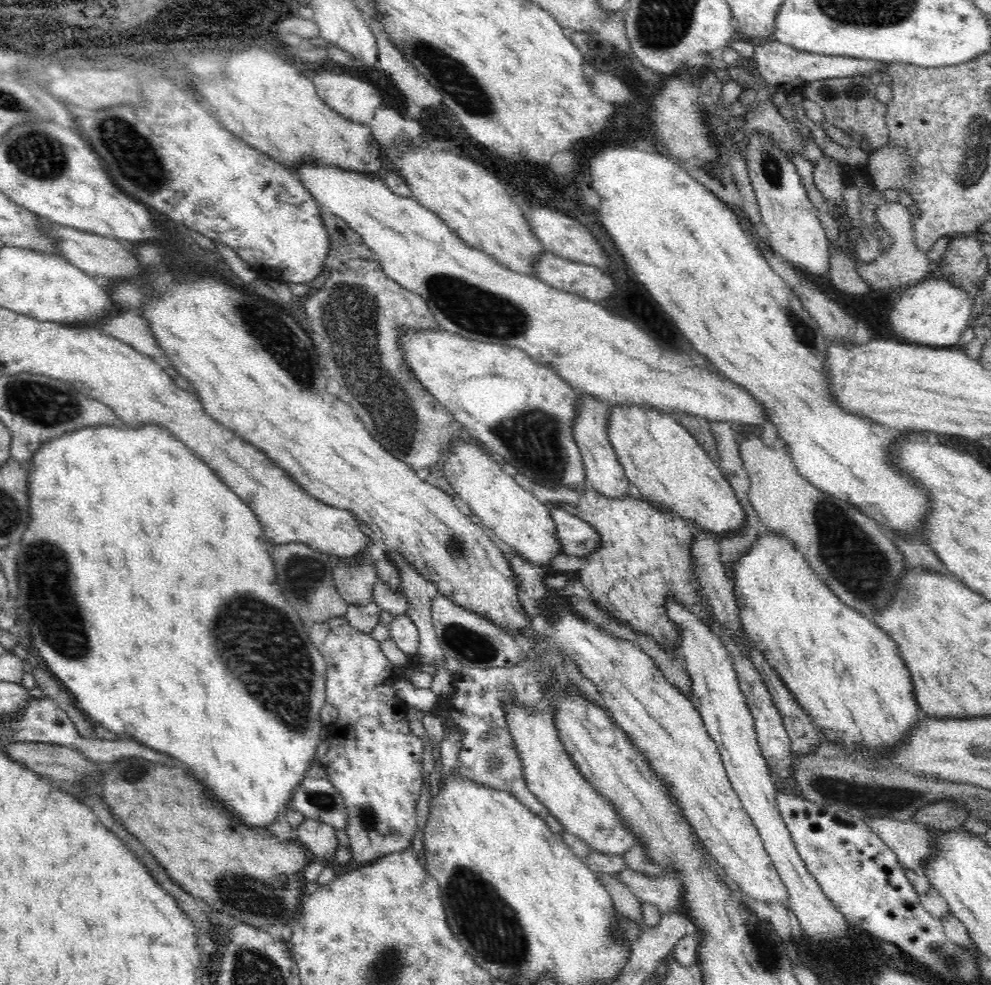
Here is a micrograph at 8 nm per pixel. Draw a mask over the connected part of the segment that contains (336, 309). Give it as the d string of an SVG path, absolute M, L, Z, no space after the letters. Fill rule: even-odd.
M354 259L345 262L342 268L332 271L324 287L311 291L303 304L308 324L314 326L312 330L318 336L318 340L314 342L316 350L318 354L328 356L328 374L340 386L340 400L356 411L382 448L398 457L398 460L409 464L412 470L431 470L440 465L444 450L450 446L452 439L465 435L464 429L406 366L402 349L398 345L399 336L403 335L406 329L442 329L428 303L419 294L392 280L376 259ZM364 284L380 284L380 288L364 288Z

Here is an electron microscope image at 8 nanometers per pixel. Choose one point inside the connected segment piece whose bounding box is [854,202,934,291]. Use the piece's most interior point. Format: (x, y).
(904, 263)

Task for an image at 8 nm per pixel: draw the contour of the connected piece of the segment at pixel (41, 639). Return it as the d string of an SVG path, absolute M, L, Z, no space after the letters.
M117 424L98 425L97 427L82 427L78 430L68 431L64 435L48 439L45 444L42 444L33 454L31 464L26 469L28 469L29 514L31 519L24 536L22 536L22 552L18 554L18 582L20 582L20 600L18 600L18 603L20 604L20 610L22 610L22 622L26 622L30 634L34 638L34 648L38 650L38 654L44 660L44 664L48 666L48 670L54 674L54 678L56 677L58 682L59 680L62 682L64 689L70 691L76 707L88 714L88 718L92 718L94 722L100 722L101 726L104 726L104 730L111 734L117 734L124 739L134 738L136 742L142 742L148 748L173 756L188 770L188 773L192 773L204 785L204 789L210 797L214 797L216 801L220 800L218 803L222 803L224 809L228 809L232 815L238 816L248 826L256 826L258 829L266 827L267 829L268 825L276 821L277 814L282 808L289 808L295 788L308 777L307 770L310 768L311 761L317 758L317 746L325 738L327 725L322 723L320 719L320 710L322 710L325 703L327 664L322 653L309 638L309 631L305 624L301 622L299 613L289 604L278 585L275 563L267 549L270 543L264 537L262 525L260 525L254 511L235 492L232 492L214 474L214 471L184 443L181 443L166 428L154 424L135 427L127 425L126 427L119 427Z

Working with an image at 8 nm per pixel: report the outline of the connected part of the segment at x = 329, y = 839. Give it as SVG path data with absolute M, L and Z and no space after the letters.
M305 818L297 826L297 840L308 849L313 860L320 860L323 864L332 863L339 843L334 831L333 826Z

